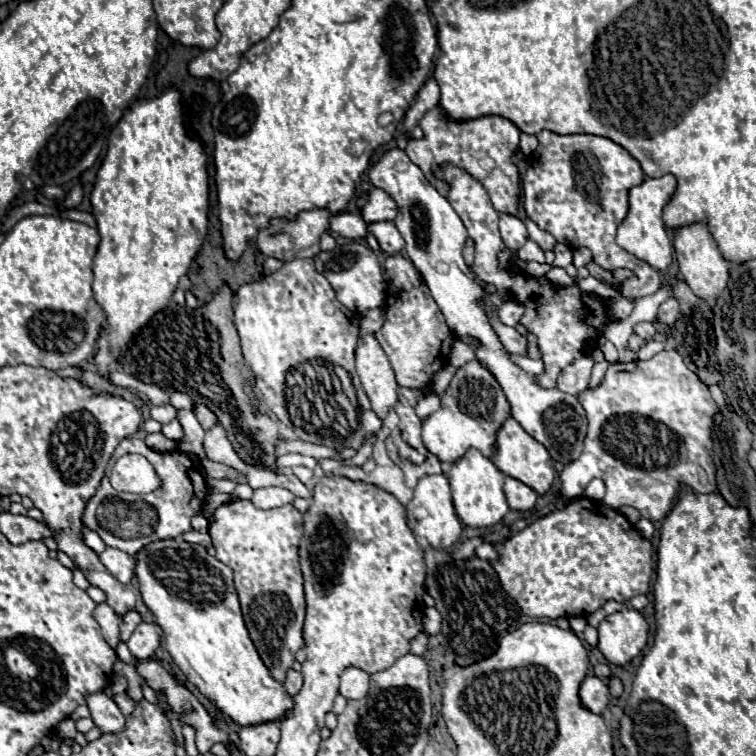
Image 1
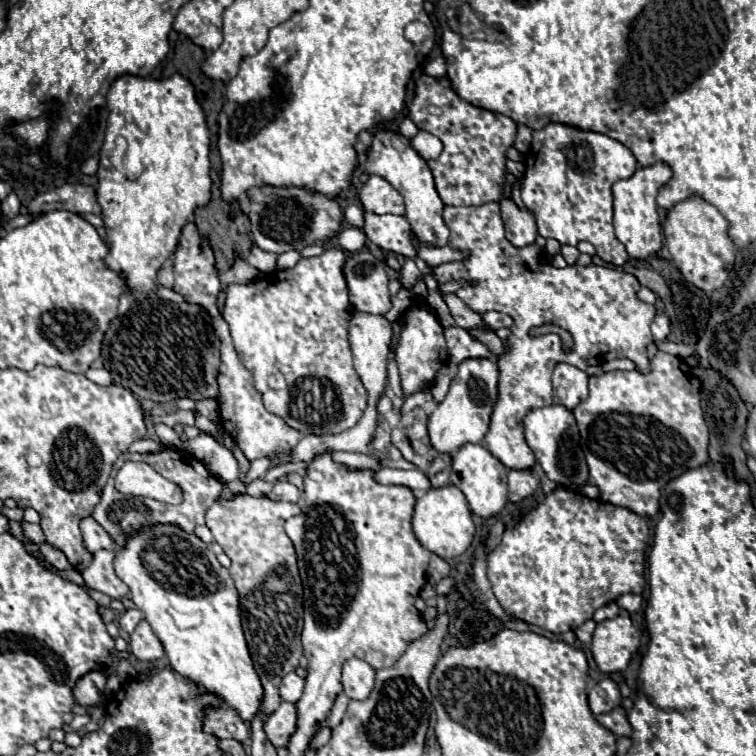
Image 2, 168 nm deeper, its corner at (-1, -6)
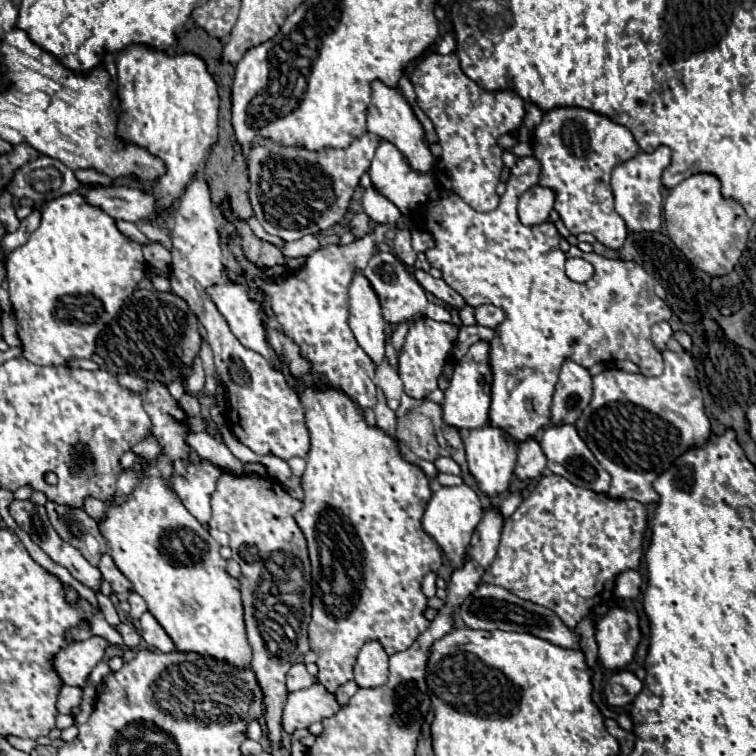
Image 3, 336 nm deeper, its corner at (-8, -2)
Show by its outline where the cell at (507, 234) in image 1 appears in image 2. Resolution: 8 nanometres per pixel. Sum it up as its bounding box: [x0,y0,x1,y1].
[500,196,538,246]

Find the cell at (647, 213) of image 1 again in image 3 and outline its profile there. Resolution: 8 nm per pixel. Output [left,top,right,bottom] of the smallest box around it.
[611,146,671,232]

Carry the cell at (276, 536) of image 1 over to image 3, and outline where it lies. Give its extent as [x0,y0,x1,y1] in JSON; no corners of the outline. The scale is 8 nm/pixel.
[208,472,311,750]

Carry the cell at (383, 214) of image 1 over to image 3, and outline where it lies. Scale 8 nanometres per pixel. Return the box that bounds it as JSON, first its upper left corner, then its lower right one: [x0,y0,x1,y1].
[369,140,437,216]

